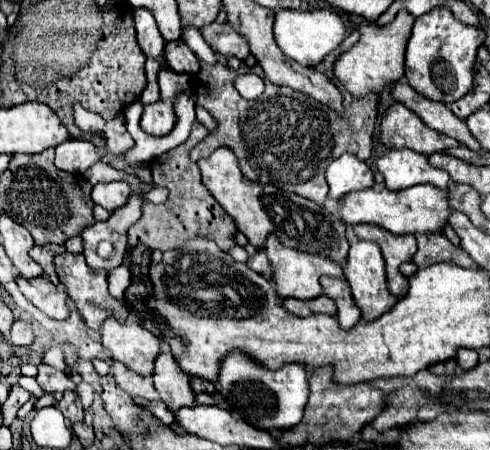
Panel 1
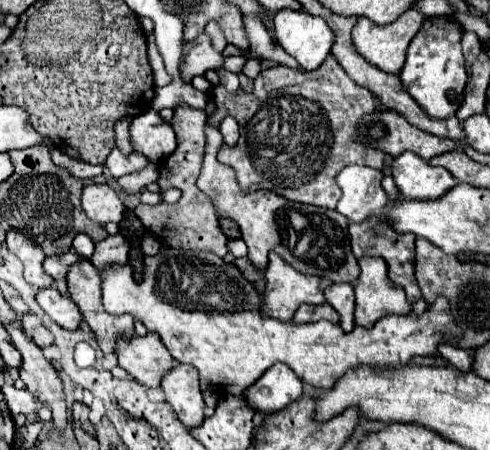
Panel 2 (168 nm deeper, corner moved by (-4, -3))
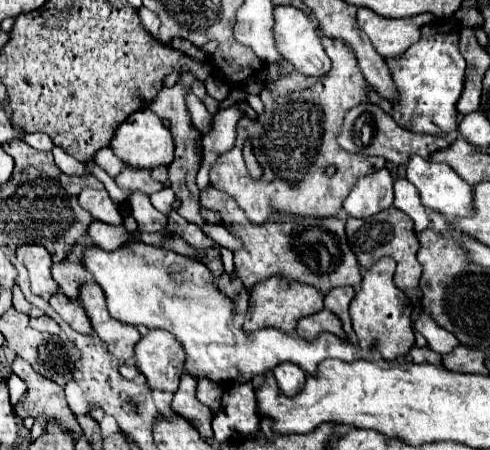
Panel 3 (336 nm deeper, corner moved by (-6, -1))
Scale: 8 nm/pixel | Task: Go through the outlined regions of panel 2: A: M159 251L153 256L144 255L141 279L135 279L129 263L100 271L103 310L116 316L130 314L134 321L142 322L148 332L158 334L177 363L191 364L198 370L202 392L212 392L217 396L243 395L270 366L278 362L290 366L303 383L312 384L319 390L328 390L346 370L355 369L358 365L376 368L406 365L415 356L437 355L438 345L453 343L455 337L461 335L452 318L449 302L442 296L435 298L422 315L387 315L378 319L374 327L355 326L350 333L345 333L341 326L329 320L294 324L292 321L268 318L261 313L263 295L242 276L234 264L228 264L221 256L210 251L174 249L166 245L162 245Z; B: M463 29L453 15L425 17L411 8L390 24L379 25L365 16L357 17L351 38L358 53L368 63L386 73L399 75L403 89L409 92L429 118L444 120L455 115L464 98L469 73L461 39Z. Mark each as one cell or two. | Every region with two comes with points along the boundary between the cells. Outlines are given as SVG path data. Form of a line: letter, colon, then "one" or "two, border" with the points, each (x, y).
A: one
B: two, border (425, 17), (421, 27), (407, 46), (404, 62), (399, 74)

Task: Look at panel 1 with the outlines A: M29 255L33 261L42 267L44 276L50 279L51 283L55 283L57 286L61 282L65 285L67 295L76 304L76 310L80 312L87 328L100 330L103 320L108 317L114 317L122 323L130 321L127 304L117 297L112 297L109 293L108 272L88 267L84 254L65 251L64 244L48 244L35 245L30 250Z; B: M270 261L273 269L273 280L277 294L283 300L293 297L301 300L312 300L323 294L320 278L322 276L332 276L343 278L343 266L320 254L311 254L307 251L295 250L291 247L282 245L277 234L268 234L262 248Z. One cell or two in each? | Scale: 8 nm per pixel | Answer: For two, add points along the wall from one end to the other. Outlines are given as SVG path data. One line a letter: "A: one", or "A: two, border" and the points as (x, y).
A: two, border (65, 251), (59, 253), (52, 260), (59, 281)
B: one

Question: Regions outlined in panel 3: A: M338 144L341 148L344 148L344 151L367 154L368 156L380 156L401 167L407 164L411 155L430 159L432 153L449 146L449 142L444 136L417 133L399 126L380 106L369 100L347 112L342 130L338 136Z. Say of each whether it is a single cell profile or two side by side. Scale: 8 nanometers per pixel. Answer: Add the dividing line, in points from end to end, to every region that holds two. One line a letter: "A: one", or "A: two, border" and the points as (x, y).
A: one

